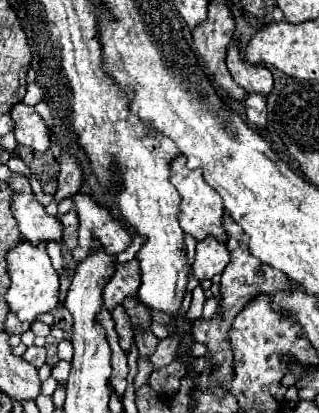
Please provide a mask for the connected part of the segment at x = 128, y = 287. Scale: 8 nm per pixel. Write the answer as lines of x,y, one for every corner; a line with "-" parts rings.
136,260
116,264
114,276
104,286
104,304
110,308
110,312
114,310
116,304
122,304
126,296
136,296
136,288
140,286
138,284
140,276
136,276
136,272
138,272

